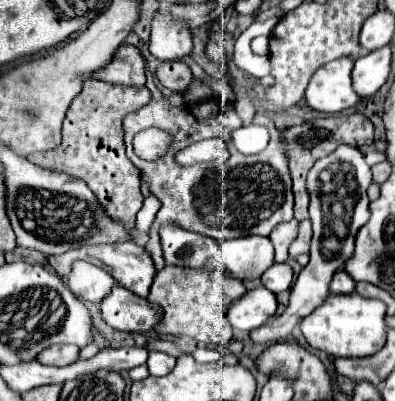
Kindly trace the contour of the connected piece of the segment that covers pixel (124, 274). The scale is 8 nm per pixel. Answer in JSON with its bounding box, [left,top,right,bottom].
[49,240,155,298]

